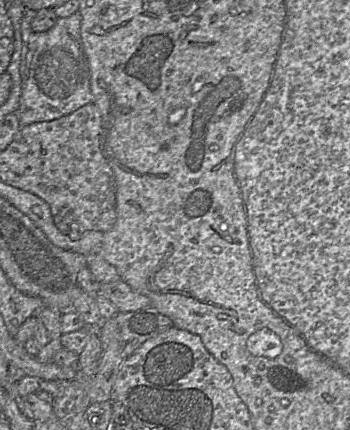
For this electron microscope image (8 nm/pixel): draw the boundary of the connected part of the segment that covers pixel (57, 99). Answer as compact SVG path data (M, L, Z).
M78 11L69 17L57 18L55 25L45 32L34 32L30 22L21 21L21 96L17 109L21 126L56 120L93 103L80 25Z

